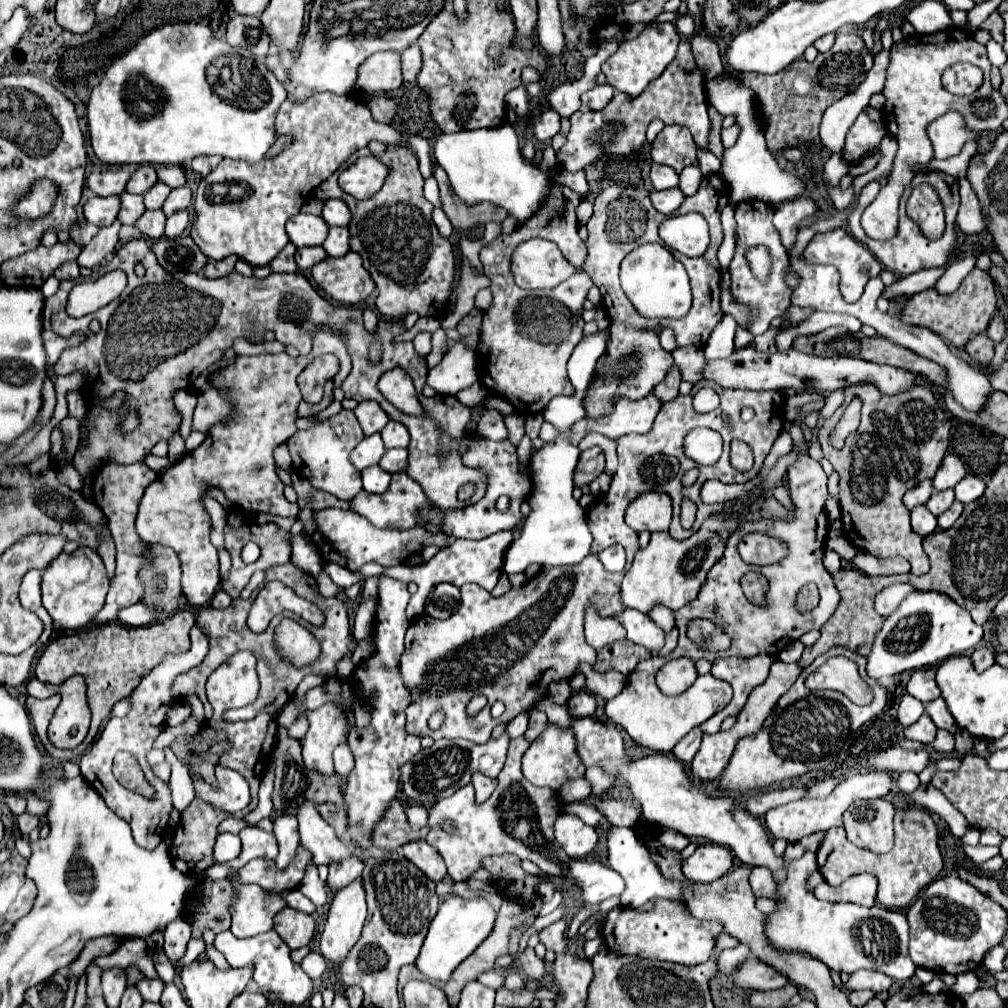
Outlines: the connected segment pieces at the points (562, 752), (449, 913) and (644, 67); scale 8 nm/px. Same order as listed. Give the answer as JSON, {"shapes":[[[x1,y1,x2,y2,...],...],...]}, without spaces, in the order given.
{"shapes":[[[549,724,545,732,531,742,527,752,523,754,523,776,535,786,549,786,559,790,559,786,567,778,579,778,585,774,585,764,581,762,575,746,573,728,559,728,557,724]],[[449,894,443,904,439,906,439,912,435,920,429,926,427,938,423,942,421,954,415,962,415,966,429,978,429,980,447,980,451,972,469,956,473,954,479,944,493,932,497,912,491,908,491,904,483,896,475,898,463,898,457,894]],[[651,22,651,24,647,24,647,28,637,38,621,42,617,52,603,62,601,70,613,88,617,88,619,92,625,92,631,97,637,97,645,90,651,80,659,78,663,74,663,70,673,62,673,58,677,54,679,40,681,38,679,38,675,24]]]}

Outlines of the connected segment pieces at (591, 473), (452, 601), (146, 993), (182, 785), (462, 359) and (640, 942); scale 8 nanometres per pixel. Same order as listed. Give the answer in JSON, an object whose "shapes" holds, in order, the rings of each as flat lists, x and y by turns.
{"shapes":[[[593,446,585,452,581,452,577,468,575,468,575,486,585,486,591,480,595,480,605,470,605,454,599,446]],[[437,584,425,606,425,612,433,618,449,618,459,608,459,602,459,588,451,584]],[[143,978,143,980,139,980,135,986,137,986,137,990,141,992,143,1000,147,1000,147,1002,159,1002,161,992,163,992,163,982,161,982,159,978,155,978,155,980]],[[170,746,163,749,165,760,171,764,171,775,169,786,171,788,171,796,173,806,182,812,195,797,195,791,189,771,179,759,175,756]],[[463,342,449,344,443,360,435,368,431,368,427,376,427,384,433,386,439,394,447,396,469,388,477,380,477,354]],[[655,900,655,908,649,912,637,912,633,908,615,908,607,914,603,924,605,944,619,954,637,954,643,958,667,960,685,966,707,962,715,948,715,938,723,932,723,924,717,920,697,920,689,910,675,900]]]}

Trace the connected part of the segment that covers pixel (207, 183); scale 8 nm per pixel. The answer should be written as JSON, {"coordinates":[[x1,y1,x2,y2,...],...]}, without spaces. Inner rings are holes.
{"coordinates":[[321,92,303,104,285,100,277,114,275,132,277,136,291,138,291,144,285,146,277,156,263,158,255,164,225,158,211,174,201,180,195,198,195,222,191,228,191,238,205,256,223,260,235,254,253,266,267,266,289,242,285,224,291,216,299,214,301,206,305,204,305,190,315,190,317,184,325,182,355,150,365,148,371,140,411,148,420,161,428,158,428,166,420,172,424,179,432,176,434,162,430,141,418,135,404,138,389,124,375,122,369,106,349,96],[217,184,229,186,229,194,225,194,221,202,217,202,215,194,211,192,211,188],[233,186,237,186,235,194,231,194]]}

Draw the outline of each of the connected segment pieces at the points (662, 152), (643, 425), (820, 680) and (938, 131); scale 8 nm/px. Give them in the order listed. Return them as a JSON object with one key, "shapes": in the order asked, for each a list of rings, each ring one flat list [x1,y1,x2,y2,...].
{"shapes":[[[665,126,651,146,651,156,655,164,667,164,681,172,697,160,697,144,685,126]],[[651,392,649,396,641,400,629,400,629,398,619,398,615,412,609,418,603,420,579,420,571,430,571,442,578,446,581,438,587,432,599,432,609,438,619,438,623,434,645,434,651,430,653,420,657,412,661,410,661,400]],[[843,656,829,658,817,672,807,676,805,684,809,688,829,688,829,690,843,692,855,704,871,702,869,686,859,678,855,662]],[[949,112,947,116,941,116,941,120,931,122,931,128,927,134,933,142,933,150,935,150,937,160,951,158,951,156,959,154,959,150,963,148,963,144,967,140,977,138,975,132,965,128,963,118,953,112]]]}

